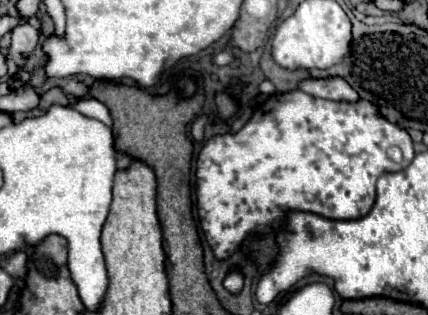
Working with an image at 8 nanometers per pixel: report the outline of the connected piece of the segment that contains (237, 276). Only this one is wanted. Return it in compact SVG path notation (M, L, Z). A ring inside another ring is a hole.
M236 270L228 272L226 278L224 278L224 288L230 290L232 294L240 294L242 288L244 288L244 276L240 272L236 272Z

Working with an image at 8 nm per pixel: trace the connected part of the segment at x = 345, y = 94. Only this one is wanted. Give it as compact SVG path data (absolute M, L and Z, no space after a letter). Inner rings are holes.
M338 76L326 78L326 80L304 80L300 82L300 90L304 90L310 96L326 98L334 102L358 102L360 96L350 88L350 84Z

